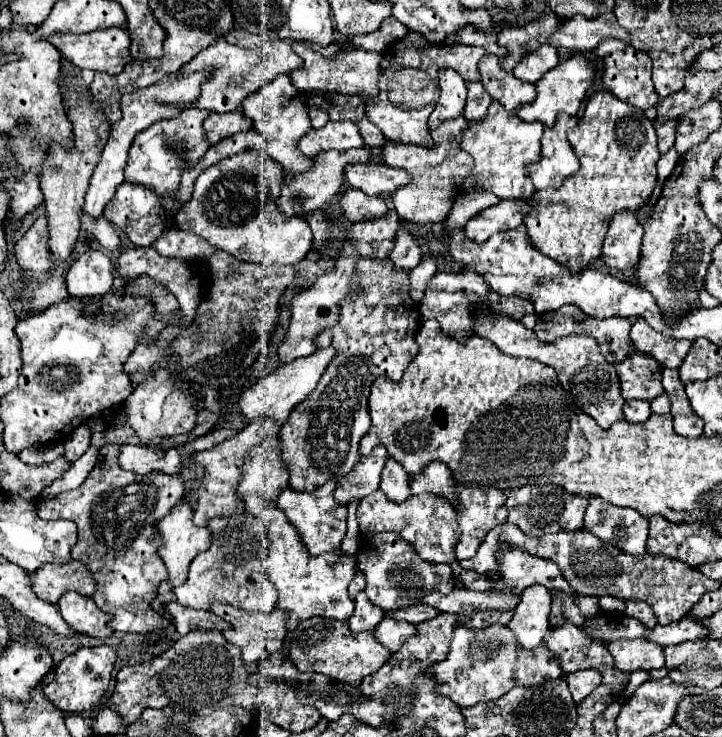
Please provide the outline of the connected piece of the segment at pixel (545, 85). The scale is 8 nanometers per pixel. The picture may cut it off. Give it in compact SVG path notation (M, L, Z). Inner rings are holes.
M574 54L570 60L564 60L560 62L556 68L552 68L550 72L546 72L538 82L536 82L536 90L538 90L538 96L534 102L530 104L524 104L518 108L518 118L526 120L526 122L534 122L534 120L540 120L544 122L544 126L552 126L554 124L554 118L558 112L566 112L570 116L576 116L586 92L590 90L592 82L594 82L594 76L596 76L596 68L584 58L584 54Z

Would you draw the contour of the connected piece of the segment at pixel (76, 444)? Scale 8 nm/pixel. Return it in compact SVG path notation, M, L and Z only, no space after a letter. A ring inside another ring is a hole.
M80 424L76 428L76 432L70 434L70 440L64 442L66 454L70 460L78 460L80 454L84 454L90 446L90 438L92 438L92 430L88 428L88 424Z

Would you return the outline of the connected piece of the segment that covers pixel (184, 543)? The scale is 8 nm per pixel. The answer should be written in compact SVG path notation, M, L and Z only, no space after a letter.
M180 502L166 518L160 520L158 524L158 530L162 534L162 546L158 548L158 556L162 558L166 570L168 570L168 578L158 586L158 594L156 599L151 603L153 610L158 611L162 614L164 612L164 606L168 602L172 602L176 596L174 596L174 588L184 584L186 578L188 578L188 566L190 562L204 550L210 548L210 542L212 542L212 532L208 528L198 528L194 522L192 522L192 508L188 502Z

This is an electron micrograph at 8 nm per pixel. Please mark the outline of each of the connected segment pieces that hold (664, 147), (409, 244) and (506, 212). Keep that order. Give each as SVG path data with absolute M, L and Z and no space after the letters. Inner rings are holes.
M654 120L660 154L666 154L674 146L674 130L676 130L676 124L678 124L678 120L672 120L672 122L656 122Z
M398 230L396 246L390 254L390 260L396 266L396 270L406 270L406 272L408 272L408 268L414 268L414 266L420 264L422 252L420 252L420 246L418 246L416 238L410 232Z
M500 200L496 206L486 208L466 224L466 236L474 242L484 242L496 232L514 230L522 226L530 208L530 200Z

